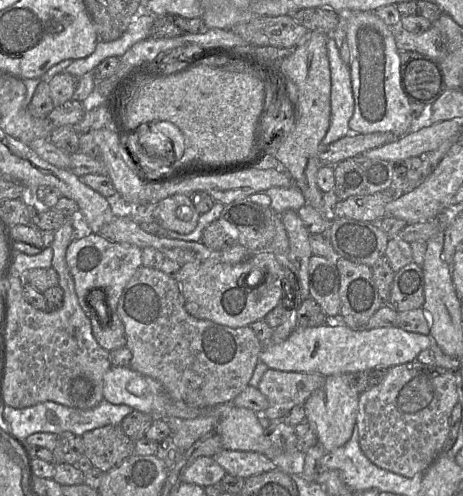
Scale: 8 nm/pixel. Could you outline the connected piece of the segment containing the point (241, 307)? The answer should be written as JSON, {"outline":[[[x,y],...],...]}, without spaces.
{"outline":[[[269,250],[253,253],[237,264],[190,262],[180,266],[175,281],[187,312],[197,319],[210,320],[231,328],[250,326],[262,320],[283,300],[287,270]]]}

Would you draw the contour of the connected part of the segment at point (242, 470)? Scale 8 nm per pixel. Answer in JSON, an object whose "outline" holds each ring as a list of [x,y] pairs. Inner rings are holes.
{"outline":[[[222,449],[214,458],[226,473],[243,479],[277,468],[265,455],[254,451]]]}

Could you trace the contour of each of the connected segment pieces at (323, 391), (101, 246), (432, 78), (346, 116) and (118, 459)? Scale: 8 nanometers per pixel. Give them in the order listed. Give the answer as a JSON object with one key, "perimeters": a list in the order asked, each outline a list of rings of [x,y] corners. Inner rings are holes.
{"perimeters":[[[[347,375],[326,377],[322,388],[316,390],[304,404],[306,420],[315,432],[325,452],[344,446],[351,438],[356,426],[359,394],[350,386]]],[[[78,222],[78,234],[77,237],[69,244],[67,251],[66,251],[66,263],[69,269],[69,272],[71,274],[71,276],[73,277],[74,283],[75,283],[75,291],[77,294],[77,298],[79,301],[79,304],[81,306],[81,308],[84,310],[85,314],[90,314],[90,306],[91,306],[91,301],[90,301],[90,297],[88,296],[88,291],[92,288],[96,289],[96,290],[101,290],[104,293],[101,293],[99,291],[95,291],[92,295],[94,296],[99,296],[100,297],[100,303],[103,304],[101,306],[101,311],[105,311],[104,309],[106,308],[106,303],[110,303],[111,306],[116,310],[117,314],[118,314],[118,302],[119,299],[121,297],[121,294],[123,292],[124,287],[126,286],[126,284],[128,283],[128,281],[130,280],[130,278],[133,276],[133,274],[136,272],[136,270],[142,265],[142,249],[135,246],[135,245],[131,245],[131,244],[126,244],[126,243],[121,243],[121,242],[114,242],[111,241],[105,237],[103,237],[100,234],[97,233],[93,233],[90,231],[79,231],[79,222]]],[[[399,51],[402,87],[410,102],[431,105],[446,89],[439,64],[418,52]]],[[[334,38],[327,40],[327,54],[331,81],[330,125],[322,140],[324,146],[350,133],[348,123],[354,111],[349,65],[342,61]]],[[[106,425],[85,432],[82,436],[84,455],[92,465],[107,472],[134,454],[134,442],[120,425]]]]}

